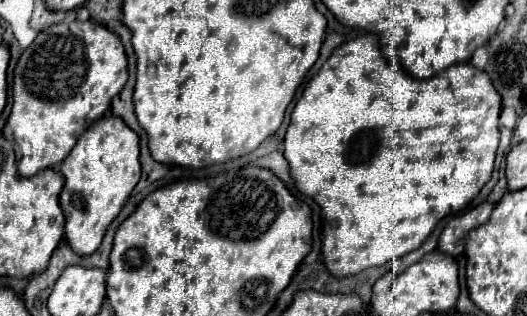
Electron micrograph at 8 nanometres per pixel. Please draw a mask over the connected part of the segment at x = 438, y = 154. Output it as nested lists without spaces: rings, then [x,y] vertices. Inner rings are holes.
[[[364,34],[360,38],[354,38],[354,40],[338,46],[332,52],[332,56],[324,62],[320,72],[304,88],[300,100],[294,106],[292,122],[290,122],[286,138],[284,138],[284,158],[290,164],[290,176],[296,182],[296,188],[302,194],[310,196],[322,208],[322,216],[324,216],[322,260],[324,260],[328,272],[334,278],[346,278],[346,276],[362,272],[364,268],[380,266],[394,258],[402,258],[404,254],[418,250],[422,246],[422,242],[430,236],[434,226],[444,216],[450,216],[450,214],[462,210],[468,202],[472,202],[480,194],[482,186],[490,180],[490,174],[494,168],[494,156],[496,156],[496,148],[498,148],[498,140],[500,140],[498,114],[500,114],[500,96],[494,90],[488,74],[470,64],[456,64],[434,78],[414,80],[398,63],[384,60],[384,56],[378,48],[378,36],[374,36],[374,34]]]

